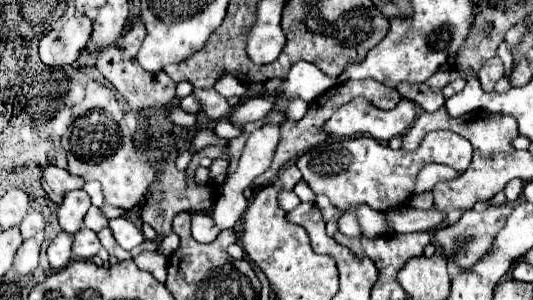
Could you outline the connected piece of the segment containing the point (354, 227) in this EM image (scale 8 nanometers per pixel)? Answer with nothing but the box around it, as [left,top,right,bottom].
[338,212,362,236]

